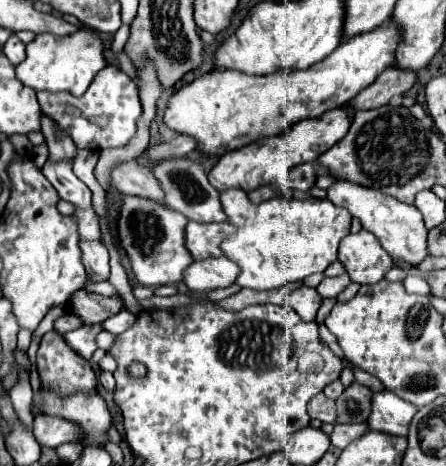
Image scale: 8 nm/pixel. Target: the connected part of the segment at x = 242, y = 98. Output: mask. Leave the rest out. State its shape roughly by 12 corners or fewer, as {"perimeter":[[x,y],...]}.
{"perimeter":[[398,29],[304,71],[214,69],[162,121],[220,157],[348,103],[392,65]]}

